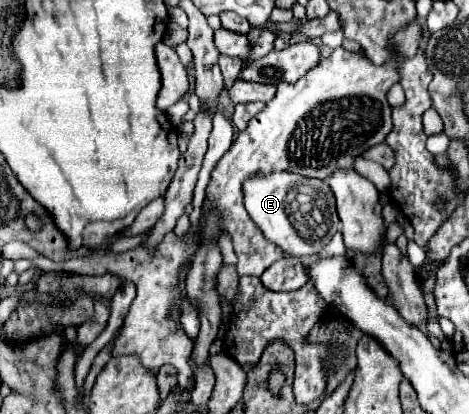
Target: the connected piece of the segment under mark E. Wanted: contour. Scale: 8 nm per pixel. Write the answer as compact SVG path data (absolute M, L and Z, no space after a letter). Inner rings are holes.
M276 174L268 178L250 178L244 182L244 206L262 230L264 238L290 256L314 256L340 228L336 202L324 180L304 178L296 174Z

